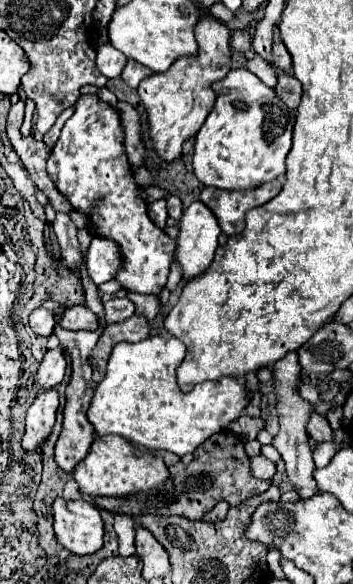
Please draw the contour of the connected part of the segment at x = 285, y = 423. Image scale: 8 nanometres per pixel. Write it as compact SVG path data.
M287 353L287 357L283 357L281 361L277 361L273 365L273 379L275 379L275 393L277 393L277 415L279 415L279 425L281 425L279 435L273 437L273 445L281 453L285 467L287 467L287 475L293 481L293 485L297 487L299 495L311 497L317 493L317 485L313 481L313 471L315 471L313 451L311 451L309 437L307 437L307 423L313 413L313 405L309 401L305 401L299 393L301 371L303 369L297 361L297 353Z

